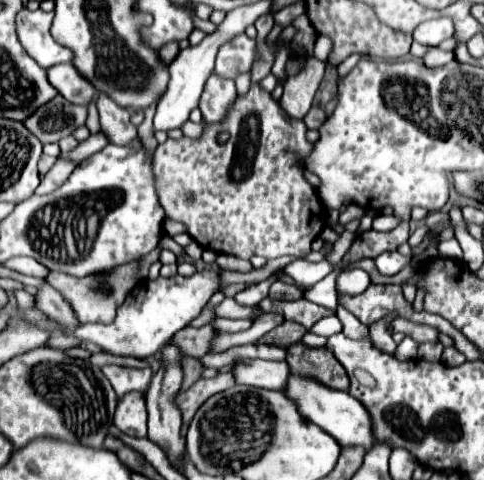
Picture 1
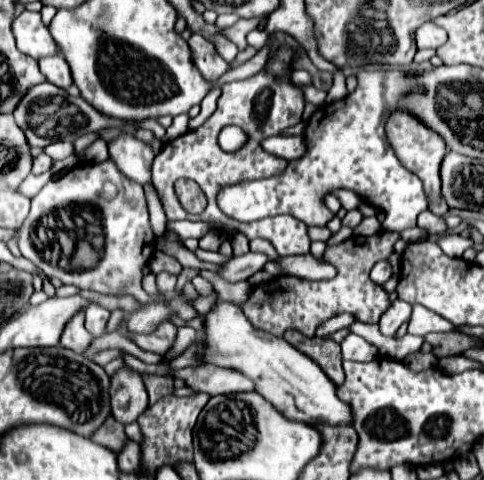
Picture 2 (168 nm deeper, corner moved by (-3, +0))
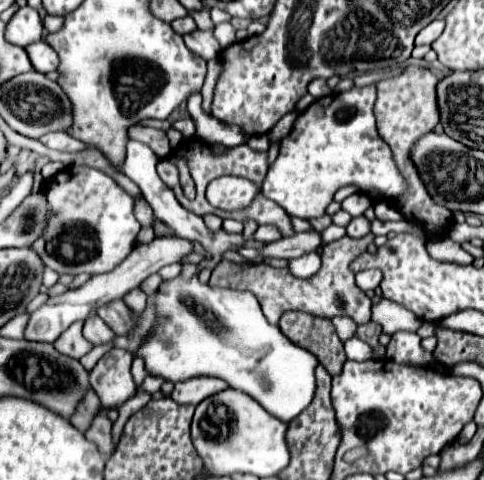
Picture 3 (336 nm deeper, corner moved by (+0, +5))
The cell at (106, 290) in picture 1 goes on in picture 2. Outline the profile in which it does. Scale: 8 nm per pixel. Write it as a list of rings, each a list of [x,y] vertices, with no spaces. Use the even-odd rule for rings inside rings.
[[[88,303],[88,307],[86,307],[86,329],[92,333],[92,337],[104,335],[108,317],[110,317],[108,309],[104,309],[98,303]]]

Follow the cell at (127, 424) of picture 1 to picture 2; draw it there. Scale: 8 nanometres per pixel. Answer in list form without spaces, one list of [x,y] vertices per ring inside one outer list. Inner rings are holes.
[[[128,367],[120,369],[112,377],[110,401],[114,419],[118,419],[124,425],[134,423],[138,415],[142,415],[142,411],[146,411],[148,407],[148,393],[140,375]]]

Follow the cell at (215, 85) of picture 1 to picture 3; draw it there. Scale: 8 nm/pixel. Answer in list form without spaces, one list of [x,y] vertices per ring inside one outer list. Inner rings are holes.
[[[193,30],[183,36],[187,48],[195,54],[199,54],[205,60],[213,60],[219,56],[221,46],[213,36],[213,30]]]

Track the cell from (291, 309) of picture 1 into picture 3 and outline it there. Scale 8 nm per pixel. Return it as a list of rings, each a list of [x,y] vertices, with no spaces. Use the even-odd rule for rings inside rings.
[[[333,318],[333,324],[337,328],[337,336],[341,338],[341,342],[347,342],[349,338],[355,336],[355,330],[357,330],[357,324],[351,320],[351,318]]]

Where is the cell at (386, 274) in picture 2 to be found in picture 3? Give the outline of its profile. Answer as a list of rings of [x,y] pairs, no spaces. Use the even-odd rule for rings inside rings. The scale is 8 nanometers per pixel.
[[[363,270],[363,272],[359,272],[355,276],[355,280],[357,280],[357,286],[361,290],[369,292],[369,290],[377,290],[379,288],[379,284],[383,280],[383,274],[381,274],[381,270]]]

